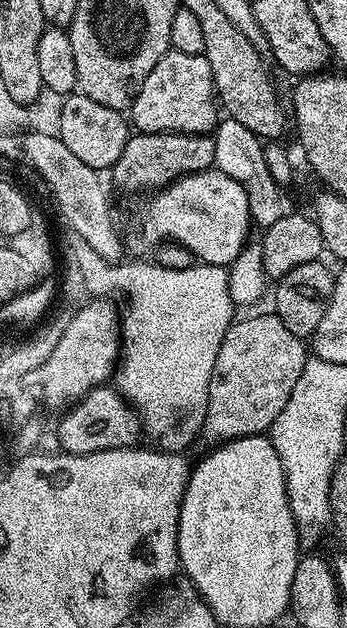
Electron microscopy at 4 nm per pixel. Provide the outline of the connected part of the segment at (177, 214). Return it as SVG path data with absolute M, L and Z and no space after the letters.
M211 167L203 173L189 173L139 201L138 241L142 245L175 241L203 265L230 267L237 257L239 260L243 256L251 240L248 195L239 181L219 169Z

